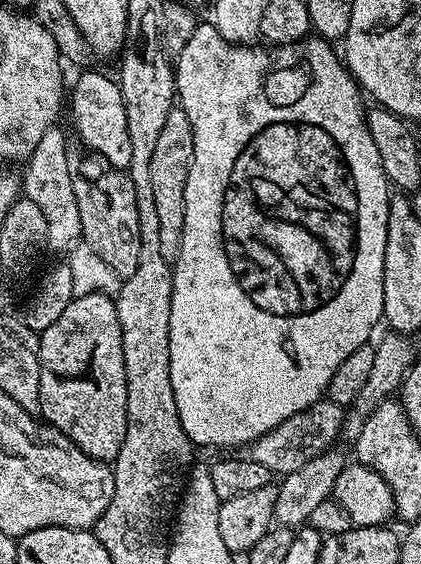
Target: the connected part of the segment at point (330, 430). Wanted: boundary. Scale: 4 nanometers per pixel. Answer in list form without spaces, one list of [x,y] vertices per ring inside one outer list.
[[[327,398],[315,401],[307,410],[287,418],[275,430],[263,434],[258,440],[254,440],[247,448],[247,459],[251,462],[259,462],[267,466],[270,474],[284,474],[297,472],[303,462],[315,458],[320,452],[328,452],[333,444],[342,435],[345,426],[346,409],[340,404],[331,402]]]

